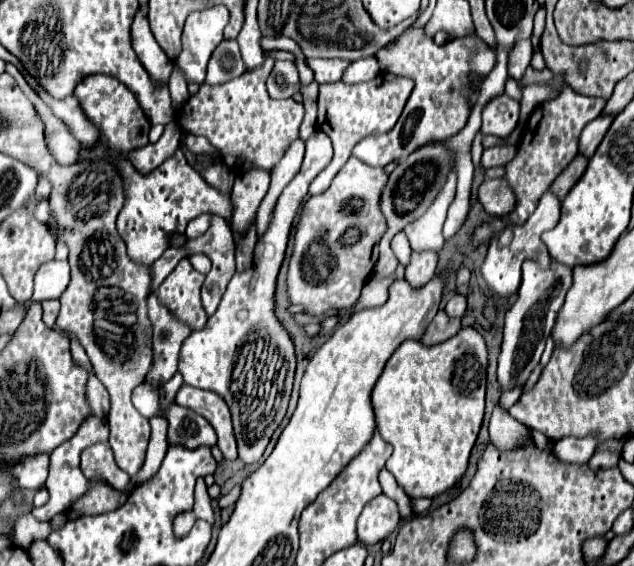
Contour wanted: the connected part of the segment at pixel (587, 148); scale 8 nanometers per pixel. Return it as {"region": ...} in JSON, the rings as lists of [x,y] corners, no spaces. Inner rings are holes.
{"region":[[[605,116],[605,118],[595,118],[593,122],[589,122],[583,132],[581,132],[581,138],[579,138],[579,154],[585,156],[585,158],[591,158],[597,150],[597,146],[601,144],[609,124],[611,124],[613,118]]]}

